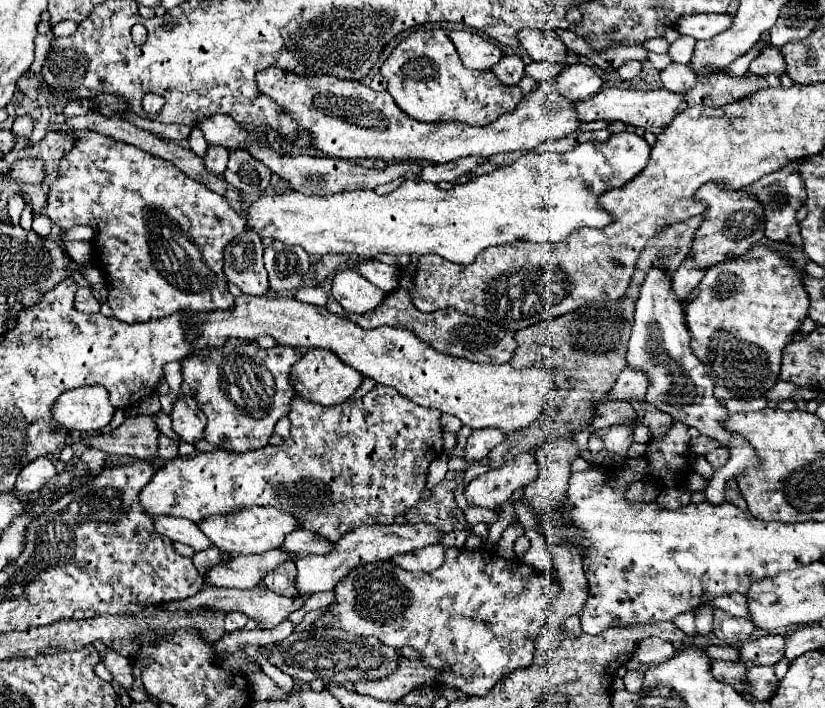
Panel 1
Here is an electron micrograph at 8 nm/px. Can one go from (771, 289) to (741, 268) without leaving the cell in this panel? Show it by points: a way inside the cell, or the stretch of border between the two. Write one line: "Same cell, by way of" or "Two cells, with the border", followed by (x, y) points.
Same cell, by way of (745, 272)

